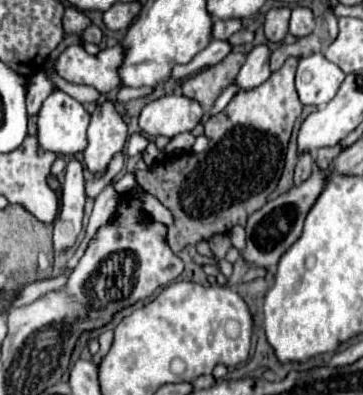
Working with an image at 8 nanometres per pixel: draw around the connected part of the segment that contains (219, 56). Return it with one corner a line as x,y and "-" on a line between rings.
211,40
211,44
205,50
201,50
189,64
175,66
173,68
173,78
181,78
181,76
187,76
187,74
191,74
195,70
213,66
213,64
221,62
231,50
233,50
233,46
229,42
225,42
225,40

